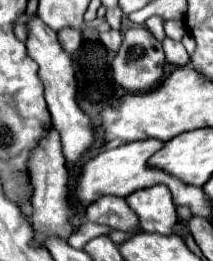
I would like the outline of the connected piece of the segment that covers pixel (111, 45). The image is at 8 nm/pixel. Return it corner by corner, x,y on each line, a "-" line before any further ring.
109,29
109,31
101,33
101,41
105,43
107,49
117,51
117,47
121,45
121,31
117,31
117,29

